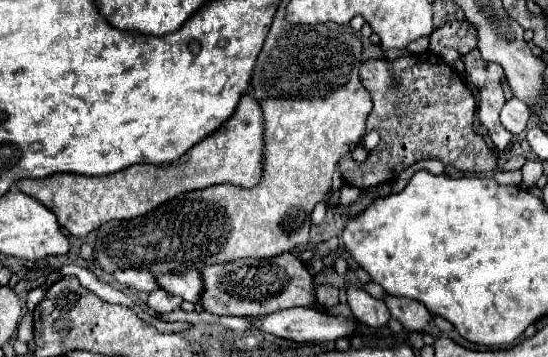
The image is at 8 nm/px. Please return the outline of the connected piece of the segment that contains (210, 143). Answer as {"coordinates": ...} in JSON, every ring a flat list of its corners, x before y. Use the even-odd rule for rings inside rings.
{"coordinates":[[244,94,236,116,232,116,216,134,198,142,188,154,184,154,178,164,152,166,135,164,114,172,110,176,78,176,78,174,54,174,42,180,20,180,16,186,24,194,42,202,50,212,56,214,58,224,66,228,72,236,86,236,98,226,110,220,130,220,144,216,150,210,162,206,164,202,176,198,178,194,208,188,214,184,236,184,236,186,256,186,264,172,264,116,256,98]]}

